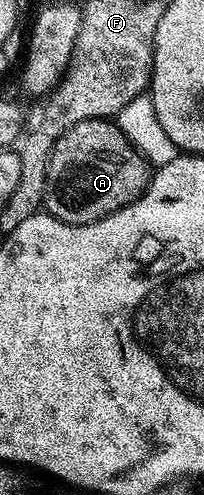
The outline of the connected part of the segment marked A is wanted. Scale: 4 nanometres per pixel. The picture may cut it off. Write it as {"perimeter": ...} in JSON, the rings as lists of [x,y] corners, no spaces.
{"perimeter":[[[111,118],[78,121],[58,141],[48,159],[43,210],[64,223],[96,223],[130,205],[148,188],[150,164]]]}

